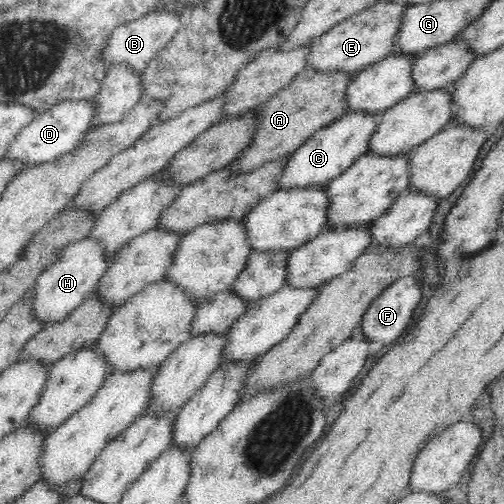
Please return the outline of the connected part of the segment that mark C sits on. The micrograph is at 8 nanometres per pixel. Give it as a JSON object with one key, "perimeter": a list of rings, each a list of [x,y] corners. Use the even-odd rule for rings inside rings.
{"perimeter":[[[363,112],[345,113],[324,128],[317,130],[296,150],[293,150],[281,166],[281,173],[275,180],[275,190],[292,188],[313,188],[326,186],[328,181],[344,172],[358,157],[367,151],[368,137],[373,133],[378,116]]]}

